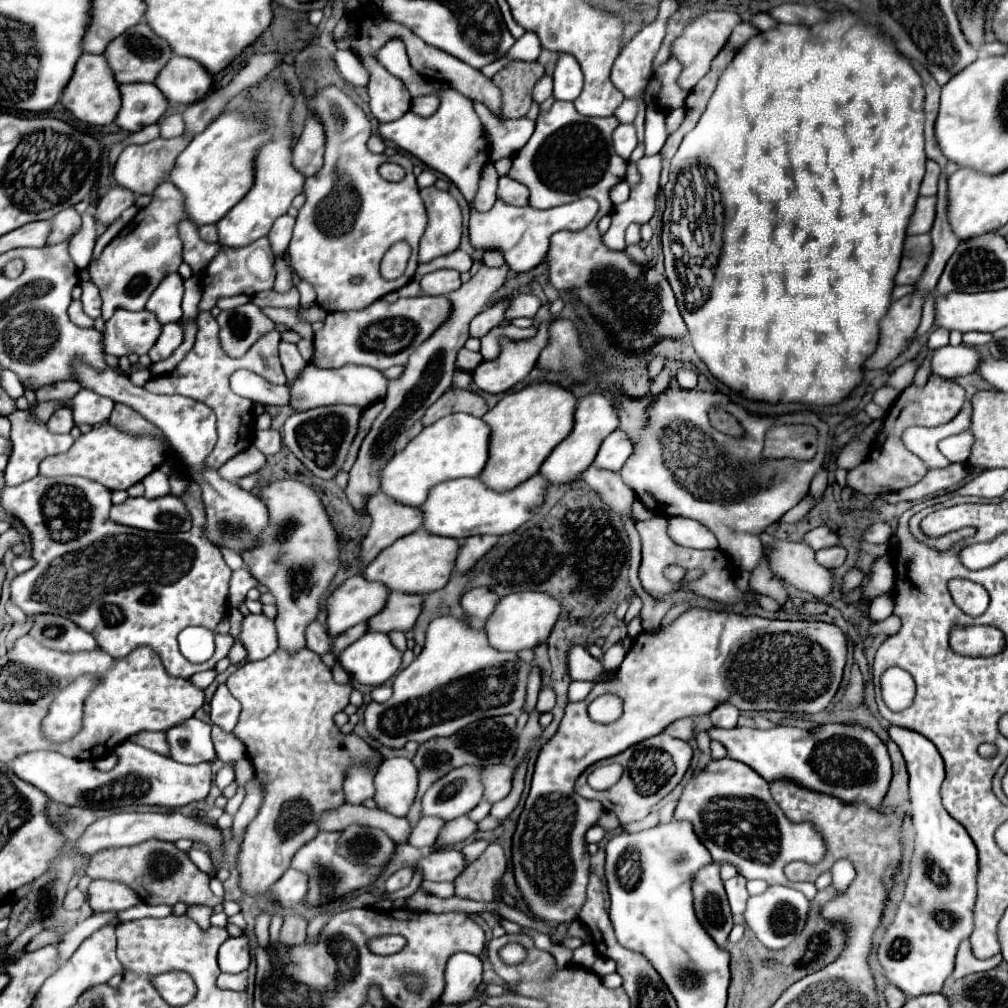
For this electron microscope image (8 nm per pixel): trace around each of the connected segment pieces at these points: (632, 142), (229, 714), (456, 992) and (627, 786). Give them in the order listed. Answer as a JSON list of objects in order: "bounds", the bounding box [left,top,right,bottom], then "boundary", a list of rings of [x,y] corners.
[{"bounds":[612,125,636,159],"boundary":[[[618,125],[612,134],[612,145],[614,152],[620,155],[622,159],[628,159],[630,153],[634,151],[636,147],[636,129],[634,125]]]},{"bounds":[210,683,240,733],"boundary":[[[222,683],[218,685],[212,701],[210,701],[210,719],[222,727],[226,733],[232,733],[232,729],[236,727],[238,715],[240,715],[240,703],[230,695],[228,687]]]},{"bounds":[440,951,482,1005],"boundary":[[[458,951],[446,963],[444,991],[440,1003],[464,1005],[474,997],[476,987],[480,983],[482,983],[482,961],[476,955]]]},{"bounds":[576,733,692,825],"boundary":[[[660,733],[656,737],[644,739],[632,747],[628,747],[620,755],[614,755],[608,759],[608,763],[620,763],[624,767],[624,775],[616,785],[612,785],[610,789],[604,789],[604,791],[588,789],[586,773],[582,773],[576,781],[576,793],[586,799],[598,799],[606,811],[612,811],[618,815],[622,825],[626,825],[630,821],[640,821],[650,813],[650,809],[664,795],[668,795],[680,783],[682,775],[686,773],[686,769],[690,765],[690,759],[692,759],[692,747],[686,741],[674,739],[668,733]]]}]

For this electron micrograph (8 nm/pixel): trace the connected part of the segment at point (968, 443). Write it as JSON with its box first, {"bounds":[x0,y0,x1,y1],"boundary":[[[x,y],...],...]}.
{"bounds":[940,429,974,463],"boundary":[[[966,429],[958,435],[952,435],[940,441],[940,451],[946,455],[950,463],[966,463],[970,457],[972,443],[974,443],[974,435],[970,433],[970,429]]]}

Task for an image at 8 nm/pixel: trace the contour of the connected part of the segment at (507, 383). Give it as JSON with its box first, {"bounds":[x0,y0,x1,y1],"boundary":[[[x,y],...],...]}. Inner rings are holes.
{"bounds":[472,321,550,393],"boundary":[[[550,321],[542,323],[536,337],[526,341],[512,341],[504,337],[502,351],[492,361],[482,361],[474,373],[472,379],[478,389],[488,393],[504,393],[518,381],[522,381],[530,369],[534,367],[540,351],[548,343],[548,327]]]}

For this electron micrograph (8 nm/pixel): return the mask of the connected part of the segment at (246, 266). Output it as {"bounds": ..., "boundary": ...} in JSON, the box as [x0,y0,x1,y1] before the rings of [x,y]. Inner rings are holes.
{"bounds":[198,237,274,313],"boundary":[[[266,237],[238,249],[224,249],[220,251],[202,277],[202,301],[198,305],[200,313],[210,311],[220,297],[234,297],[234,295],[256,295],[260,291],[274,287],[274,253],[270,249],[270,241]]]}

